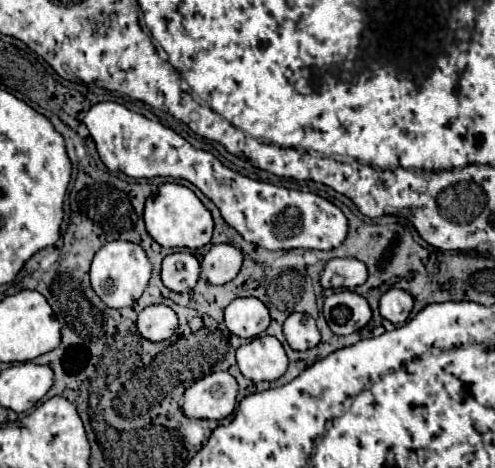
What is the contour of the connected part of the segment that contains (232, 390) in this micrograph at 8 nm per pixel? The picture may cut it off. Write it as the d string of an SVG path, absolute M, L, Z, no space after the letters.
M213 372L183 394L181 410L187 418L223 420L235 410L237 382L229 372Z

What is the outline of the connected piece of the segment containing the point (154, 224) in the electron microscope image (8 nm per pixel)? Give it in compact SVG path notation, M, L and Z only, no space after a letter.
M163 184L157 194L145 202L145 226L151 238L165 248L189 248L197 250L211 242L213 218L203 202L193 194L193 190L181 184Z

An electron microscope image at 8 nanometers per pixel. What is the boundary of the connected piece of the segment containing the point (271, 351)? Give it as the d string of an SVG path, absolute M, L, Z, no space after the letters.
M259 336L237 350L237 366L249 380L277 380L287 370L287 356L273 336Z

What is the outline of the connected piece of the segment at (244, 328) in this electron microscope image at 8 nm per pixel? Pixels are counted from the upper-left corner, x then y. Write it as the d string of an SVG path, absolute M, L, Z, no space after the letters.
M235 298L225 308L225 326L239 338L255 338L267 330L269 310L257 298Z

